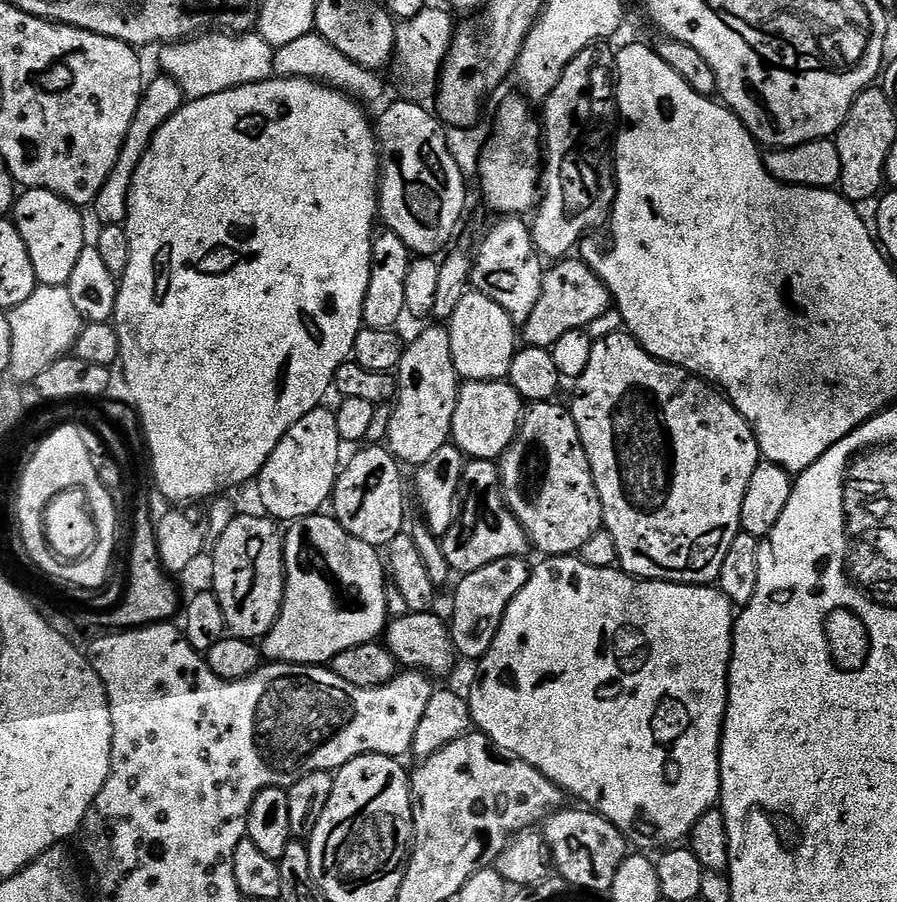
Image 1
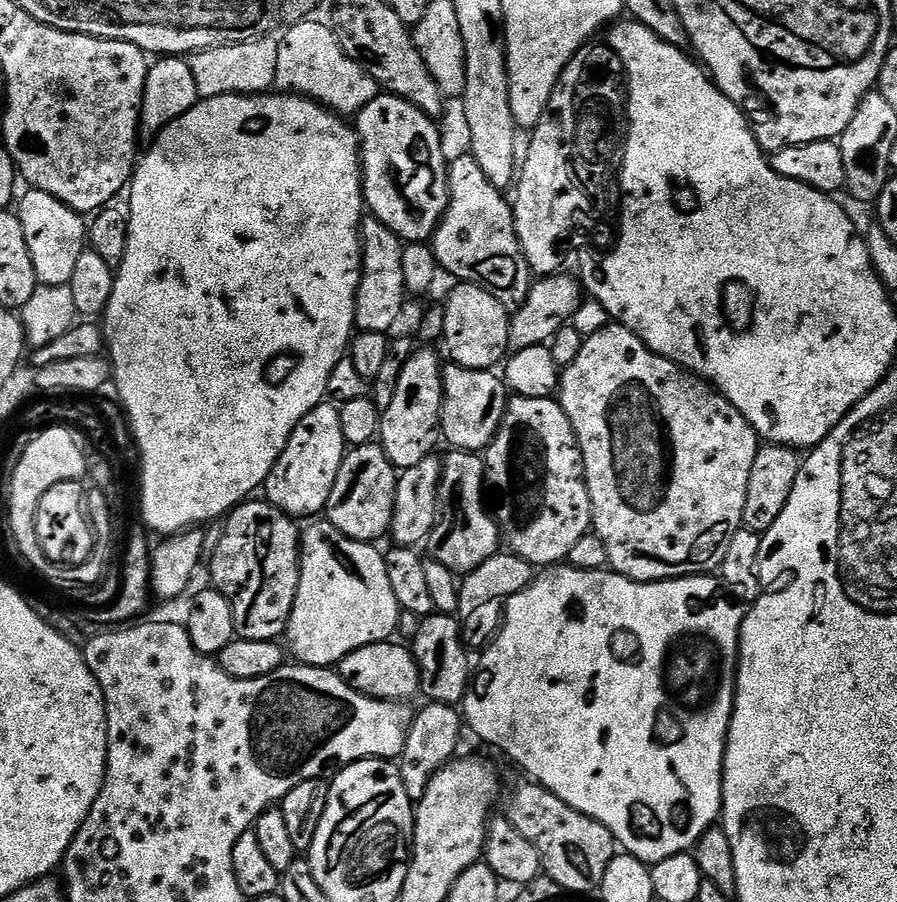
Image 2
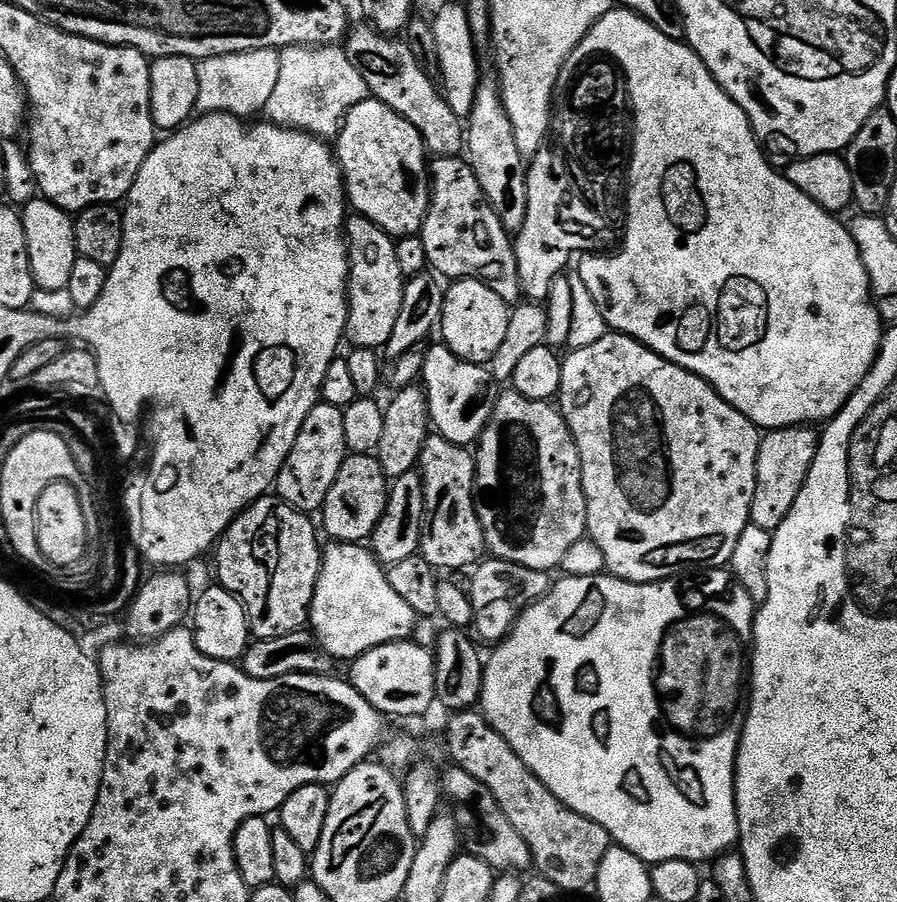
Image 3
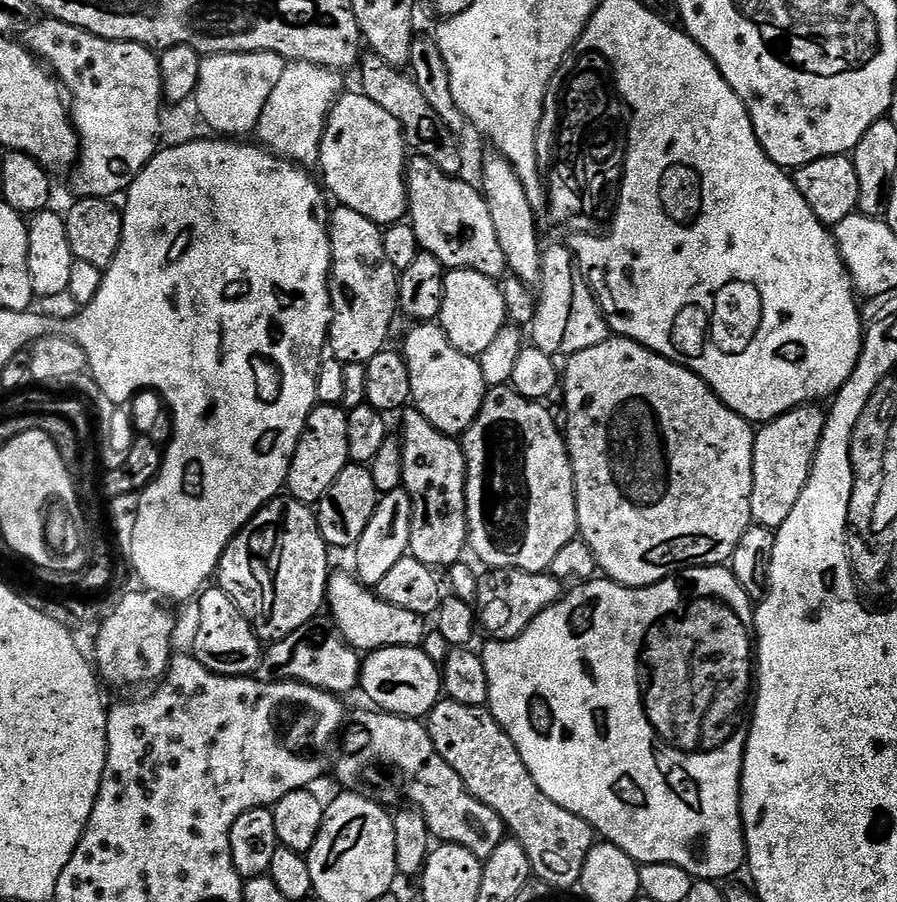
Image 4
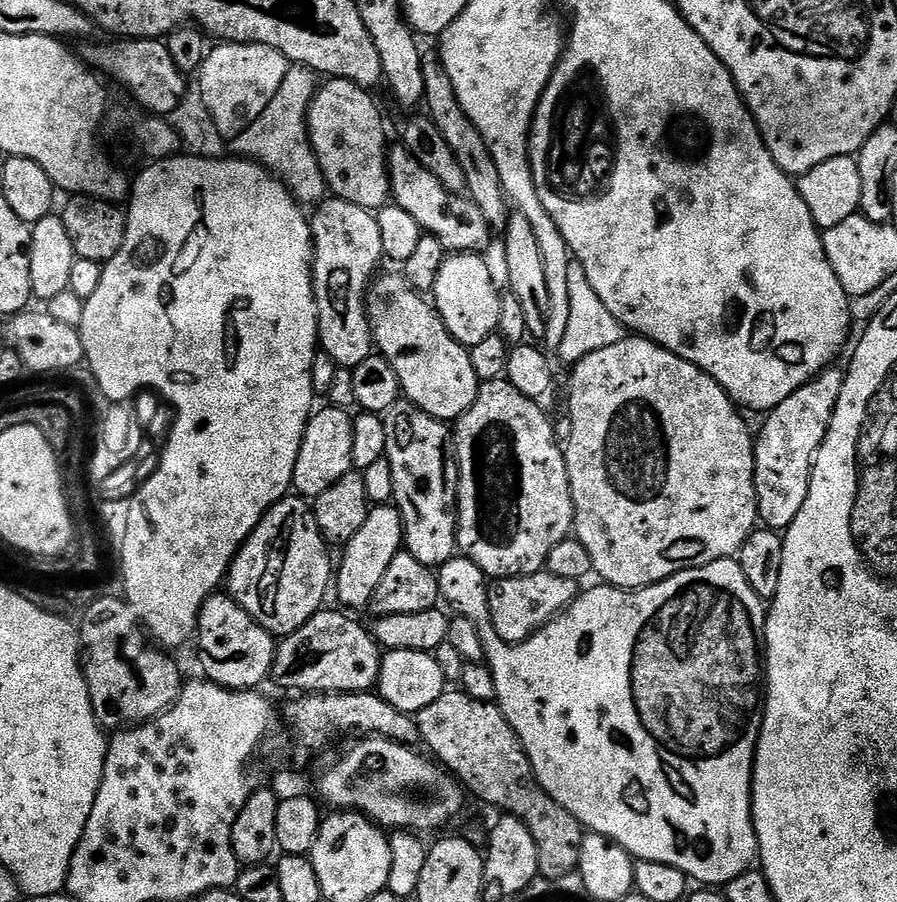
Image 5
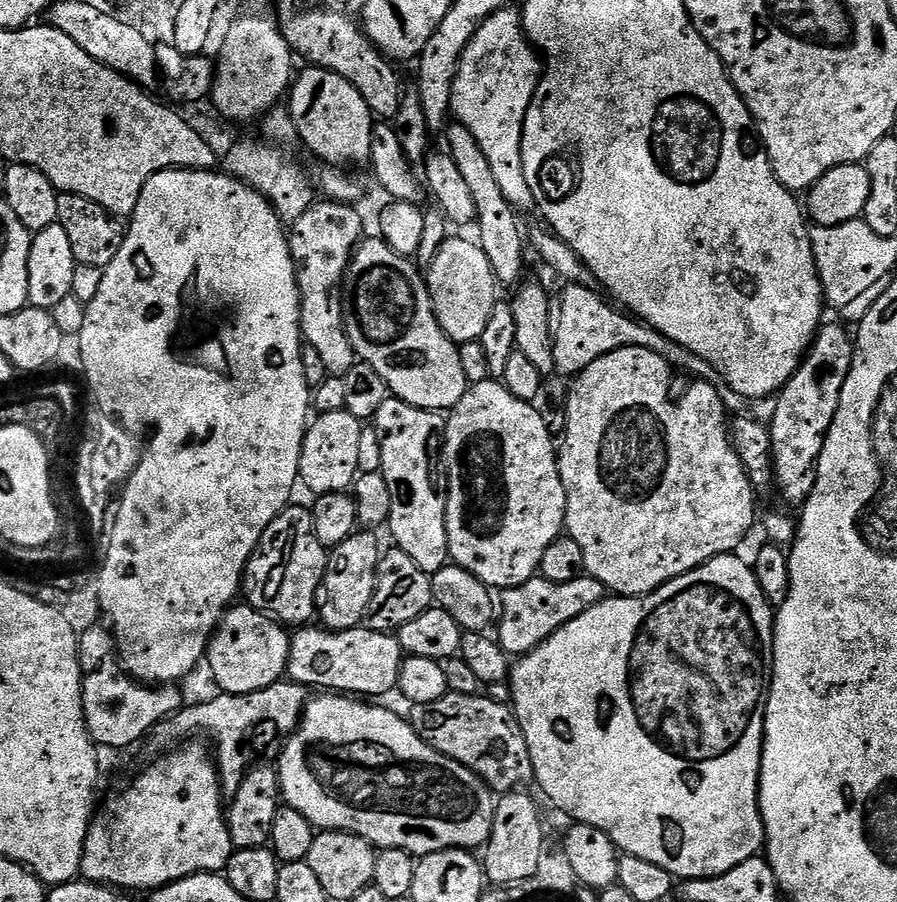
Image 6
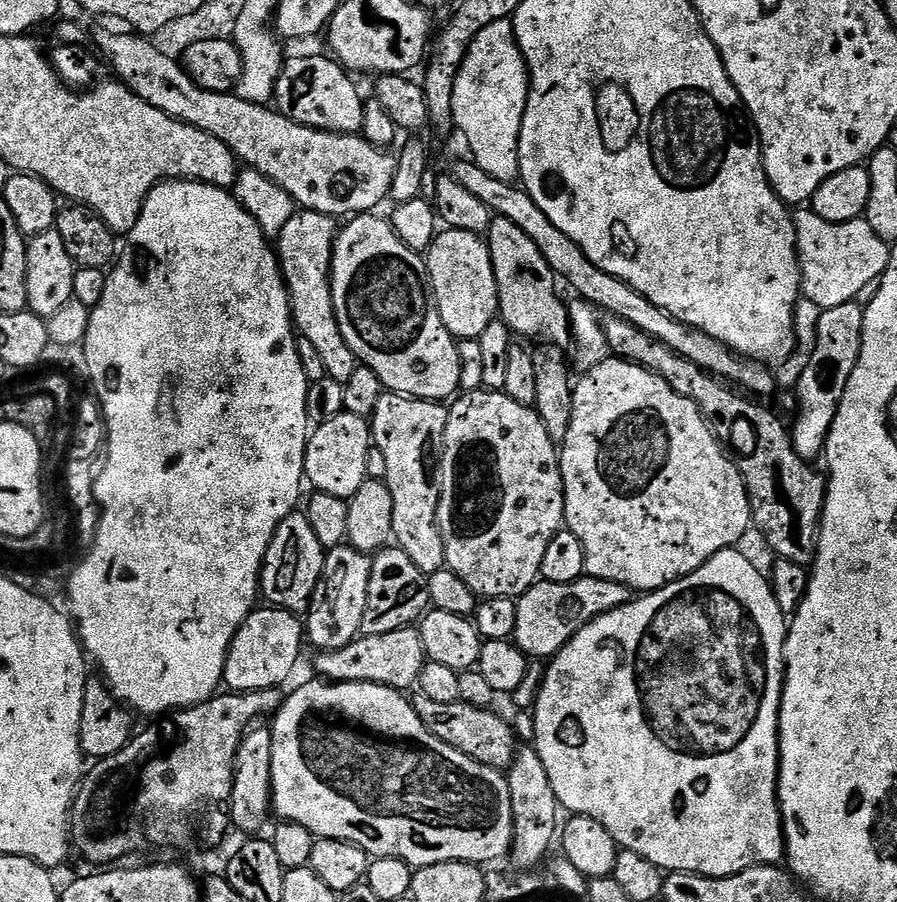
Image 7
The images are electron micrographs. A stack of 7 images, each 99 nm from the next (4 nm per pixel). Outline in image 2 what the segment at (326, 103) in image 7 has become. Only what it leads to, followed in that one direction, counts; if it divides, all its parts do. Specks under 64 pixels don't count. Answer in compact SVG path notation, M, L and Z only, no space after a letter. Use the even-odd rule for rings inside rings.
M377 94L354 117L356 135L360 137L360 163L364 174L364 202L367 211L380 220L401 240L409 244L431 241L448 209L448 165L444 144L440 141L437 121L402 98Z

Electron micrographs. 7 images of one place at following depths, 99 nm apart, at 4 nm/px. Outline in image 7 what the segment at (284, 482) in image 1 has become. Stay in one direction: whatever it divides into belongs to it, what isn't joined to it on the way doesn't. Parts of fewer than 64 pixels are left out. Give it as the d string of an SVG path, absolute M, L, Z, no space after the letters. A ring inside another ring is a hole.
M344 411L342 414L338 414L338 418L330 418L330 422L319 425L308 437L308 445L304 451L304 474L307 483L309 485L312 483L311 487L315 491L334 494L334 498L351 500L354 494L358 494L358 486L362 486L368 479L366 458L373 446L372 430L365 417L355 416Z

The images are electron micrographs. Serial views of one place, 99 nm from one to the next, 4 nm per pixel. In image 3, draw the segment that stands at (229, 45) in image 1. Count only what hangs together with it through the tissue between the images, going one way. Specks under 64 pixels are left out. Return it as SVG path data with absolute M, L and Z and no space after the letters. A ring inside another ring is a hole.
M263 48L262 50L250 50L249 52L239 52L238 54L226 54L225 56L211 56L205 60L199 61L196 65L198 70L198 102L197 109L201 113L207 114L209 112L225 112L231 116L238 116L241 118L252 118L257 114L263 113L266 102L270 102L270 93L274 90L274 85L278 82L278 62L280 61L280 52L275 48Z

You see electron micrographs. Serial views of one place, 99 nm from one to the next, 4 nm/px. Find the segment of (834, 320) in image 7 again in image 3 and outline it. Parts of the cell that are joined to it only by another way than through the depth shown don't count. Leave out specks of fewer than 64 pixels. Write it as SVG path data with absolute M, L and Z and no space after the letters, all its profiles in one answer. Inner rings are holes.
M812 426L773 428L761 435L754 502L750 506L751 524L762 526L762 530L773 533L778 530L778 526L782 526L782 522L786 522L786 514L790 514L810 474L810 466L816 457L817 443L818 432Z

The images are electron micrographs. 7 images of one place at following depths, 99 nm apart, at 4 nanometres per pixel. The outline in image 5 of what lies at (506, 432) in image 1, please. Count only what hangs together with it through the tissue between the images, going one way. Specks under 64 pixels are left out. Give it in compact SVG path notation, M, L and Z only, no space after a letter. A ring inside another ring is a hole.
M380 274L373 279L368 289L368 323L372 326L372 343L375 351L394 366L394 374L398 374L401 393L411 403L416 404L426 414L445 422L455 422L460 415L474 402L482 381L474 374L474 362L470 362L470 351L458 343L446 330L439 312L431 303L428 304L423 295L412 288L403 274L384 276Z

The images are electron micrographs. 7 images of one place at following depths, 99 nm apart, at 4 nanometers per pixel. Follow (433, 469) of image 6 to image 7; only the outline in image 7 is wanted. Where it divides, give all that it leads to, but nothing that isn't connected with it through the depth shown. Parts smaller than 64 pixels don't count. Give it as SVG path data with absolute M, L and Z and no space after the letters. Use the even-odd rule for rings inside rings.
M385 391L378 398L378 406L374 406L370 417L372 442L375 448L382 450L386 457L386 474L384 483L390 490L390 498L394 498L394 526L392 535L395 543L406 554L410 554L410 562L418 566L426 574L439 572L445 567L442 534L436 524L438 518L438 502L440 490L434 479L434 461L438 456L448 421L448 408L434 400L416 400L412 396L402 396L398 392Z

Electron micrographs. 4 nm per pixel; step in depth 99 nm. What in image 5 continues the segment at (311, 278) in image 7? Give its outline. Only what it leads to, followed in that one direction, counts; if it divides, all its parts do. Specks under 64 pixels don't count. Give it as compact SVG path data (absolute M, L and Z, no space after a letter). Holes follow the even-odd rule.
M325 198L315 205L313 212L312 285L318 306L319 347L337 368L354 369L374 352L366 301L368 289L381 271L380 264L385 263L382 234L378 231L376 212L354 206L354 202Z

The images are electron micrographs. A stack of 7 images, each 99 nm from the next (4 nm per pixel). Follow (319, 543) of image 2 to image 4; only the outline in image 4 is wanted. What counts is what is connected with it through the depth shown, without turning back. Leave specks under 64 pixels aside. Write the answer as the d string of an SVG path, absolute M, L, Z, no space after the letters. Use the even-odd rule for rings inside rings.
M333 571L328 578L327 611L332 611L331 623L351 648L361 654L374 652L378 648L415 648L423 645L426 633L425 617L410 614L398 606L390 606L365 586L355 575Z

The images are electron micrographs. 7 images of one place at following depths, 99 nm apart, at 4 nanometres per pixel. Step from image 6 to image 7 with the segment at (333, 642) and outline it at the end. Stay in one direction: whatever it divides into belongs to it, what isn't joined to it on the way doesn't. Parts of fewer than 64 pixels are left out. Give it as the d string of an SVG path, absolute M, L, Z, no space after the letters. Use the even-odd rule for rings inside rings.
M412 626L399 628L390 634L359 635L346 646L333 652L321 652L315 658L315 675L331 683L370 682L401 690L408 690L411 684L413 687L419 681L426 663L422 638Z

